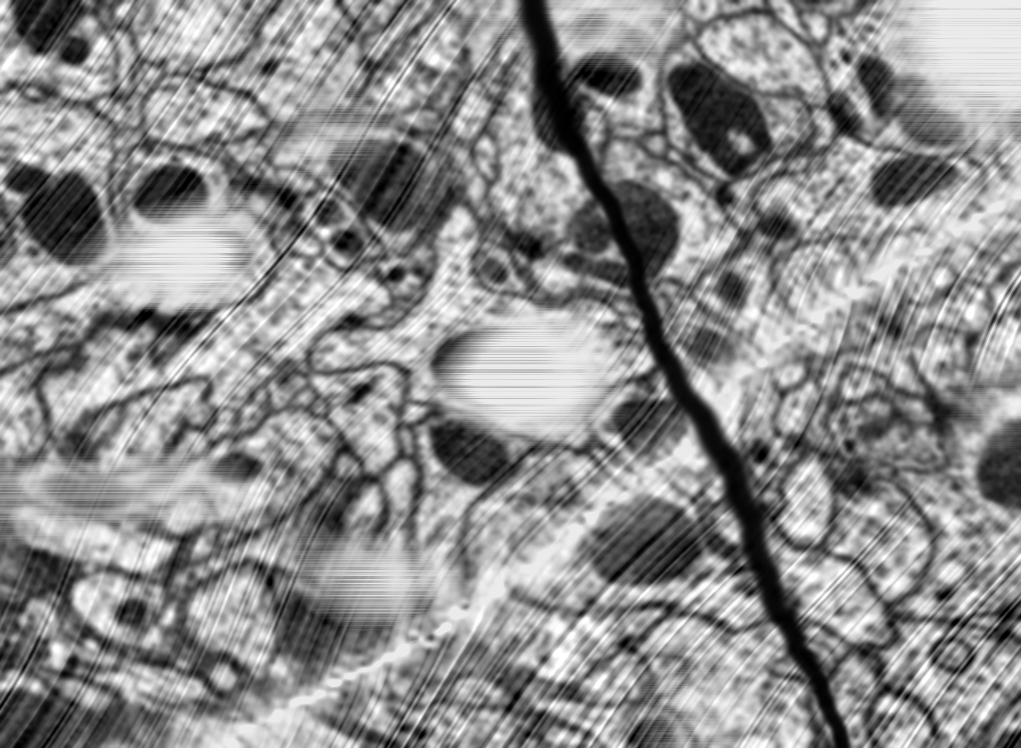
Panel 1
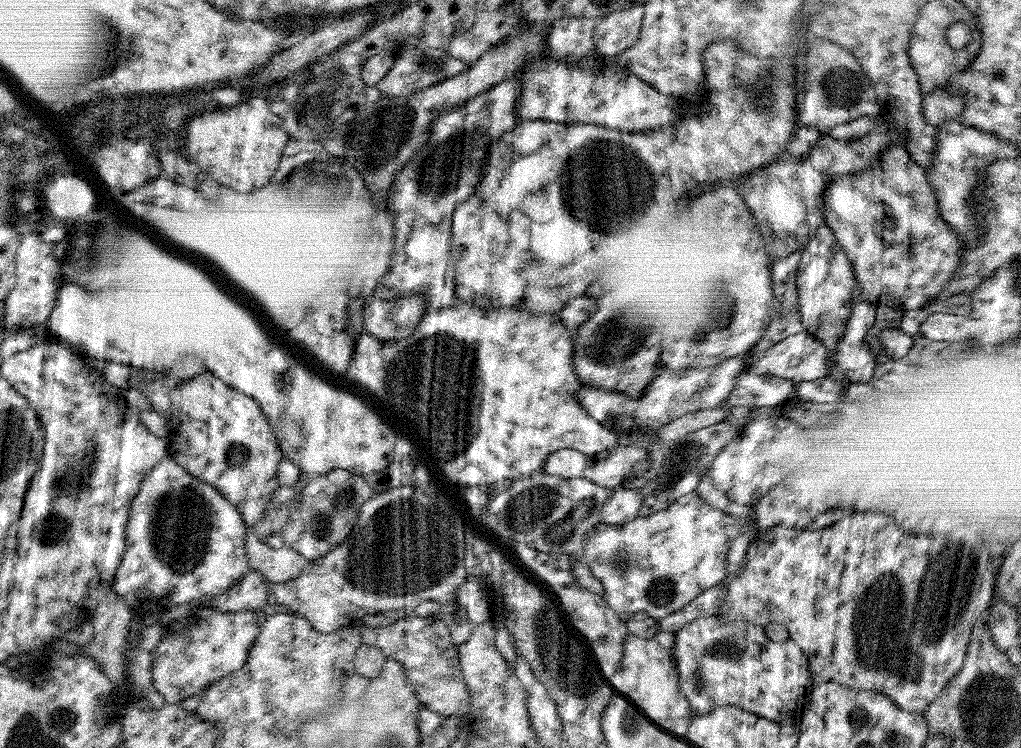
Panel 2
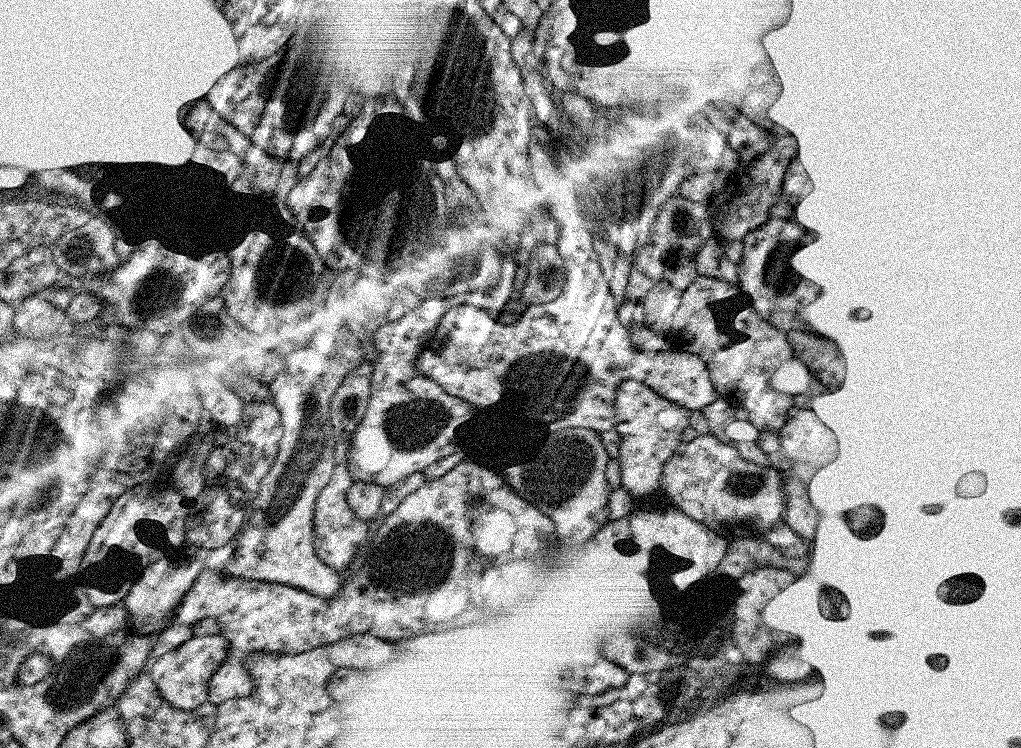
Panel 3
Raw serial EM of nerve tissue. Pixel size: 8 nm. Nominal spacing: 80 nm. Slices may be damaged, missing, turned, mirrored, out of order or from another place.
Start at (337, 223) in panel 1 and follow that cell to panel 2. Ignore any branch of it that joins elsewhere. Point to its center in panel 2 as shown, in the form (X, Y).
(321, 516)

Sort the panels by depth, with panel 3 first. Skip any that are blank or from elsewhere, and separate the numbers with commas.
3, 1, 2

